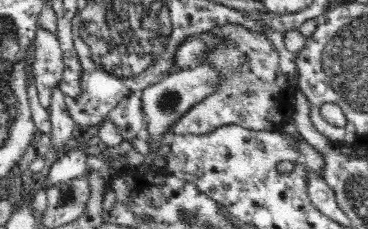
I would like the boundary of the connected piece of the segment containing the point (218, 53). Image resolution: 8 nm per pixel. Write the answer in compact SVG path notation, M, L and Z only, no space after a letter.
M228 24L213 27L210 32L229 41L207 57L207 63L224 75L219 85L220 91L186 111L162 137L158 137L158 141L147 131L149 145L160 147L177 135L204 135L229 125L254 131L281 131L287 122L292 121L293 92L280 69L279 51L266 34Z

